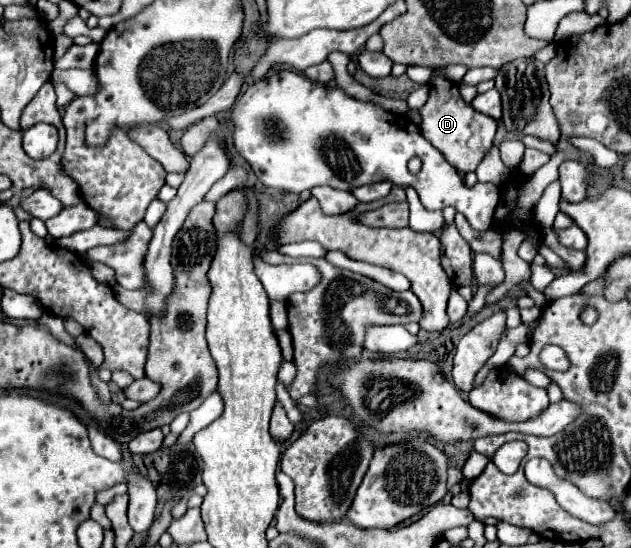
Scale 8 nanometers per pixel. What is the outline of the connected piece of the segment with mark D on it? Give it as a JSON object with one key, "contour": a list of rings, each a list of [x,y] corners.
{"contour":[[[442,77],[430,81],[430,99],[420,109],[420,115],[422,115],[422,123],[420,123],[422,137],[430,141],[460,173],[476,171],[476,167],[492,147],[494,133],[498,127],[496,119],[476,113],[470,105],[462,101],[458,93],[458,85]]]}

